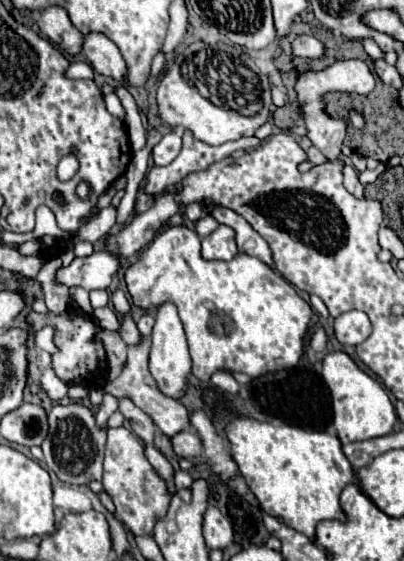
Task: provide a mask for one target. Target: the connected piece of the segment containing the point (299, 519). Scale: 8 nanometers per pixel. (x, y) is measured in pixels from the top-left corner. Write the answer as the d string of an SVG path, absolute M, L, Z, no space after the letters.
M244 418L228 424L228 440L240 474L268 516L282 518L286 526L306 534L310 540L316 538L318 522L346 522L346 514L340 506L340 492L348 482L352 482L354 468L344 456L338 436L282 421L276 426L273 423L268 426Z

